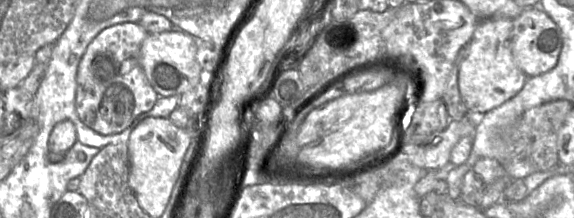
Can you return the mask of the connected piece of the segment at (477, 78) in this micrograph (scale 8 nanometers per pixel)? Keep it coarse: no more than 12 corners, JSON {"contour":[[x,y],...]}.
{"contour":[[510,18],[480,19],[460,65],[460,95],[481,117],[527,76]]}

